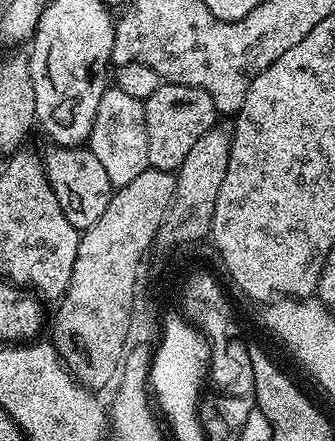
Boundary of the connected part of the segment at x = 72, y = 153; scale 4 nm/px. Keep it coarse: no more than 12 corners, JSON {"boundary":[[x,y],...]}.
{"boundary":[[53,146],[45,173],[67,222],[95,226],[115,191],[88,147]]}

